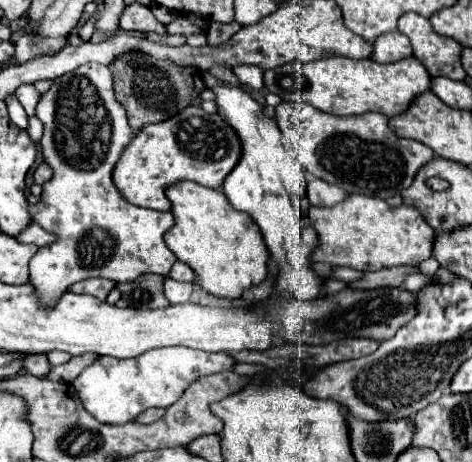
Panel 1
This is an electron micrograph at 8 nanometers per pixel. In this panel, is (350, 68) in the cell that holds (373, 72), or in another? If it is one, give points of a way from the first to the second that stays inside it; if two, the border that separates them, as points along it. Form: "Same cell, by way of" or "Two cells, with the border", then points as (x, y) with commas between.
Same cell, by way of (356, 76)

